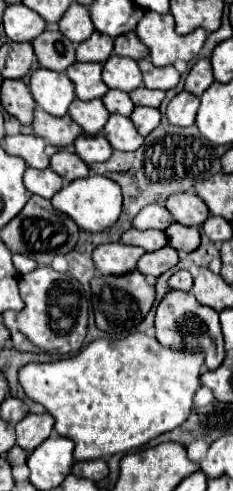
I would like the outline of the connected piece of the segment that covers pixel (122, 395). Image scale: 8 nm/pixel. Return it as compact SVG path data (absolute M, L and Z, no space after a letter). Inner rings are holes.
M132 333L122 339L96 339L78 355L68 359L58 359L50 363L28 363L20 369L20 385L32 401L44 405L46 411L56 419L54 431L76 443L74 459L88 461L138 449L150 439L180 427L190 415L194 393L202 387L202 365L204 353L200 349L162 347L154 337Z

